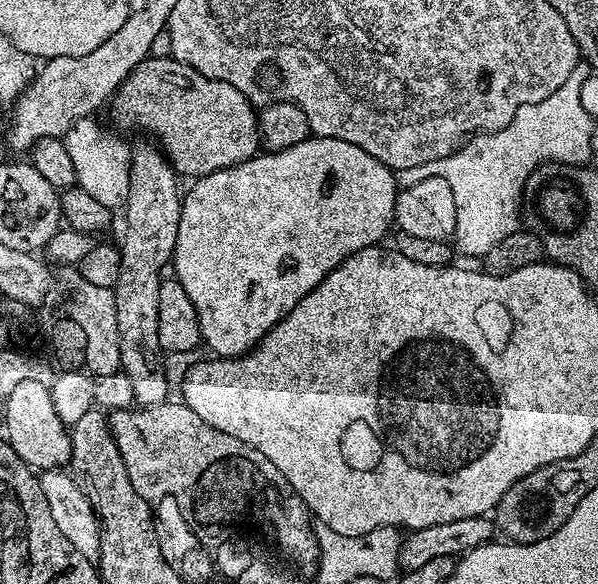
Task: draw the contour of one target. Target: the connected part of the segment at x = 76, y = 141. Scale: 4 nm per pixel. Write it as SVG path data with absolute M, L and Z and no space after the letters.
M92 116L78 120L69 128L62 141L66 144L66 152L70 152L71 163L74 164L76 185L90 192L90 196L94 196L98 204L109 208L120 208L128 197L132 146L120 138L104 138L95 120L96 118Z

